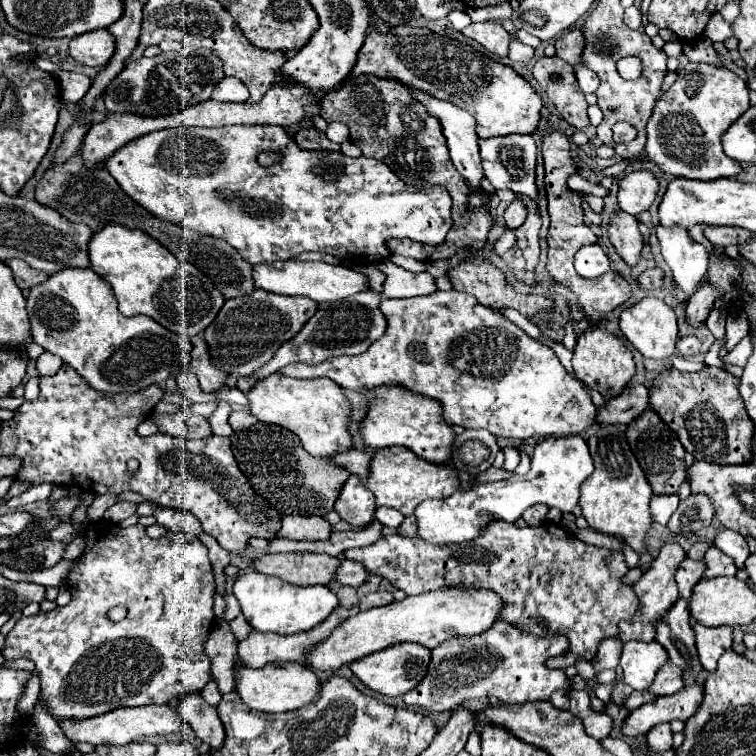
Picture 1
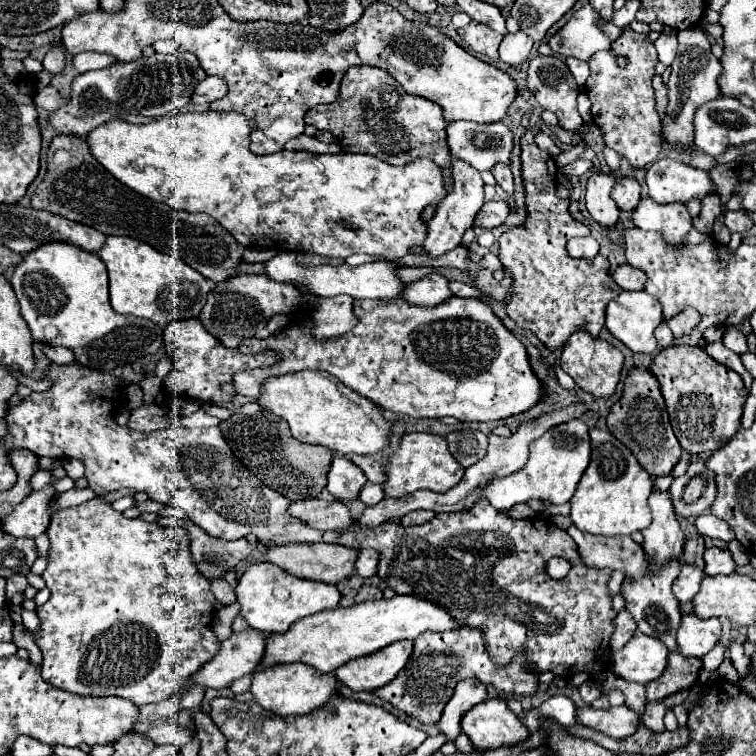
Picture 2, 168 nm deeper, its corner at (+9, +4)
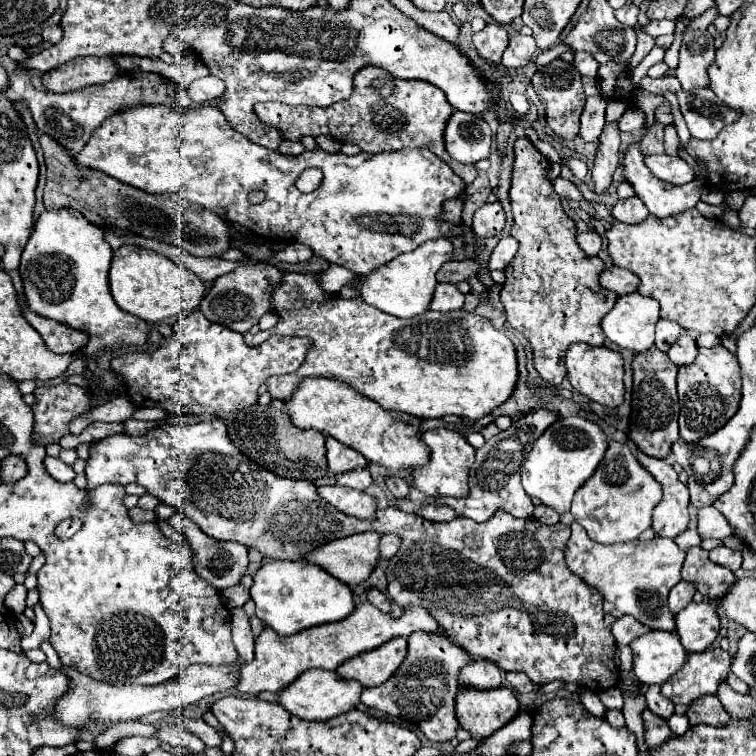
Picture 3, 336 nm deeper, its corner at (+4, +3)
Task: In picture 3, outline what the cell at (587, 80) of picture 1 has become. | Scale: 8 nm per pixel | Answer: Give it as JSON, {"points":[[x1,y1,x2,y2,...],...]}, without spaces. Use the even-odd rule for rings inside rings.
{"points":[[583,51,575,53,573,65,575,65,575,69,577,69,581,75,585,75,585,77,595,77,595,75,597,75,597,67,599,67,599,63,597,63,589,53,583,53]]}

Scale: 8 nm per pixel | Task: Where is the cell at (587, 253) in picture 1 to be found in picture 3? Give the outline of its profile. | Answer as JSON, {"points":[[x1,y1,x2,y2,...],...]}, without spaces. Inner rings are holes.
{"points":[[591,231,591,233,581,233,577,235,577,243,579,247,587,253,587,255,597,255,601,249,601,235]]}

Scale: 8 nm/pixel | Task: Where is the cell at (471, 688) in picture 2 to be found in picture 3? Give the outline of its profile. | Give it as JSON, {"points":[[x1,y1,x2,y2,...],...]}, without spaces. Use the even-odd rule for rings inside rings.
{"points":[[479,659,479,661,463,667,463,671,459,673,459,687,479,689,479,691,497,689,497,687,501,687,499,667]]}

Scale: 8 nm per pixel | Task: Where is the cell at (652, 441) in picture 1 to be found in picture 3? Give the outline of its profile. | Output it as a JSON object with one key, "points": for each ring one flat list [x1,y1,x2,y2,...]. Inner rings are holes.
{"points":[[649,349,645,353,637,353,633,359,633,403,629,417,629,441,637,445,637,449,655,459,667,459,673,443,679,441,677,417,677,389,675,389,677,365,667,359,667,353,659,349]]}

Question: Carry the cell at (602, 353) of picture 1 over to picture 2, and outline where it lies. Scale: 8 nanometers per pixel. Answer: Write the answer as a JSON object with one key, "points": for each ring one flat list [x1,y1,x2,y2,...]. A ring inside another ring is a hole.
{"points":[[574,332,568,342,562,348,562,356,560,356,560,366,566,374,570,374,576,382,578,388,582,388,584,392,596,396,596,398,608,398,614,394,616,384,620,380,620,370,624,364,624,356,618,348,614,348,612,344,600,340,600,338,592,338,590,334]]}

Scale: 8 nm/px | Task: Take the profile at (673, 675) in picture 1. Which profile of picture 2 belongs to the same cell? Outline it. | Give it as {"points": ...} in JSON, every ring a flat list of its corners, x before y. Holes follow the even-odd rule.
{"points":[[670,652,666,674,658,678,658,682,646,684,648,700,664,700,678,690,688,690,698,680,698,672,702,670,700,658,686,658,680,652]]}

